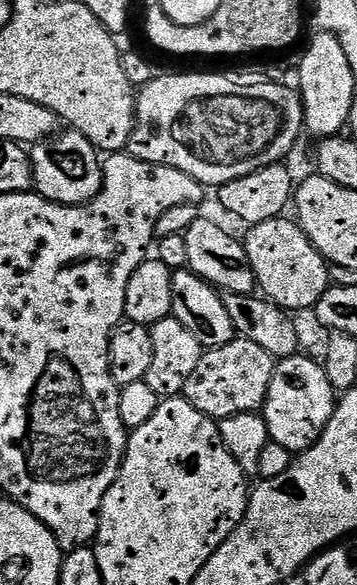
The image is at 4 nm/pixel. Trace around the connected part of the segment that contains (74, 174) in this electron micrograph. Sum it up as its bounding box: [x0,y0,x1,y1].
[29,130,102,204]

